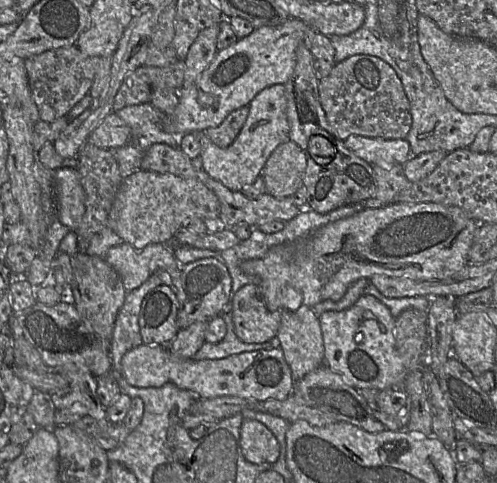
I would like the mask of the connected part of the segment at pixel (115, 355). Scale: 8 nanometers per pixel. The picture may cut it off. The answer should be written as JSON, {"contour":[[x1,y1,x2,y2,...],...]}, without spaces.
{"contour":[[159,270,153,273,139,288,128,291,119,310,110,345,112,369,114,374,121,374,121,359,125,353,143,344,139,327,139,313,146,294,159,285,168,282,168,273]]}

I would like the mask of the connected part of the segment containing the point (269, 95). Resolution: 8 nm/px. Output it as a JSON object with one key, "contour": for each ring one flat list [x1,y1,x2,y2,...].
{"contour":[[275,84,260,91,249,103,249,114,240,133,228,147,222,148,199,133,203,170,213,179,233,191,252,184,262,174,271,153,282,143,289,140,290,125,286,113,287,101,285,86]]}

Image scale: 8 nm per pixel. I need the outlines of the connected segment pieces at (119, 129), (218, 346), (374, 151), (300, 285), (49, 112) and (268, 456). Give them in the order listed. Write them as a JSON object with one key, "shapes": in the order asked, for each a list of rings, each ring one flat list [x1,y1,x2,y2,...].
{"shapes":[[[113,111,96,126,87,141,100,148,115,149,125,145,130,137,130,127]],[[232,300,227,304,220,316,223,317,227,327,225,337,222,341,217,343,205,342,193,359,222,359,243,352,280,347,280,342,277,336,264,343,245,343,241,341,234,331]],[[350,135,345,146,371,165,404,165,410,159,410,145,405,139,370,138]],[[435,202,391,203,381,207,364,207,347,218,316,229,296,247,292,244,274,246,262,258,243,261,240,268,246,275,258,278,258,285,270,311,294,311,301,306,313,308,325,300,339,301,354,282,361,278,370,279,376,274,417,281,445,280,469,264,468,253,478,226,479,223,461,208]],[[74,44,47,50,24,60,31,95,41,121,53,122,66,116,89,93,101,59,99,56,82,53]],[[243,420,240,445,245,459,253,464,274,463,279,457,279,443,276,437,257,420]]]}

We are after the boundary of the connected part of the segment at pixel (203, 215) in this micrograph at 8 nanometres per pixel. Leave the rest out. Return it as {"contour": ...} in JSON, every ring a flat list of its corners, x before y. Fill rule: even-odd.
{"contour":[[139,169,123,179,110,210,109,227,124,242,142,249,150,244,171,243,177,230,194,218,210,221,218,228,219,216,217,196,200,181]]}

